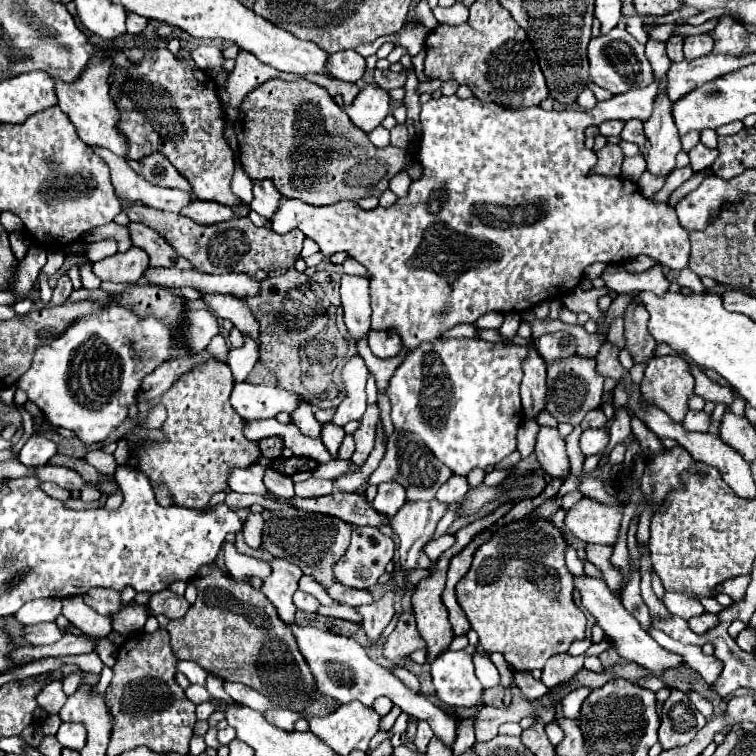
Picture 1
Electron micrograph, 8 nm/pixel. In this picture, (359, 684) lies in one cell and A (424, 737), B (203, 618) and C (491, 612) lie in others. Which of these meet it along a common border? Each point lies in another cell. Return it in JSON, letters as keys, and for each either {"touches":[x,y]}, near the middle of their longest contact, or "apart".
{"A":{"touches":[429,725]},"B":{"touches":[304,658]},"C":"apart"}

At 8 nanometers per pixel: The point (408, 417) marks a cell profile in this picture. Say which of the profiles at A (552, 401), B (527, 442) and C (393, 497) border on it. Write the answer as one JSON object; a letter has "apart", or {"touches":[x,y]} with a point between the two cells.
{"A":"apart","B":{"touches":[516,433]},"C":"apart"}

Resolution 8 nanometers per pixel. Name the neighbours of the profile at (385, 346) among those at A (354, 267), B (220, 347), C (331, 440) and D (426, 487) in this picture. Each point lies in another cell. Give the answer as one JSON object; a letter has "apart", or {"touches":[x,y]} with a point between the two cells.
{"A":"apart","B":"apart","C":"apart","D":"apart"}

